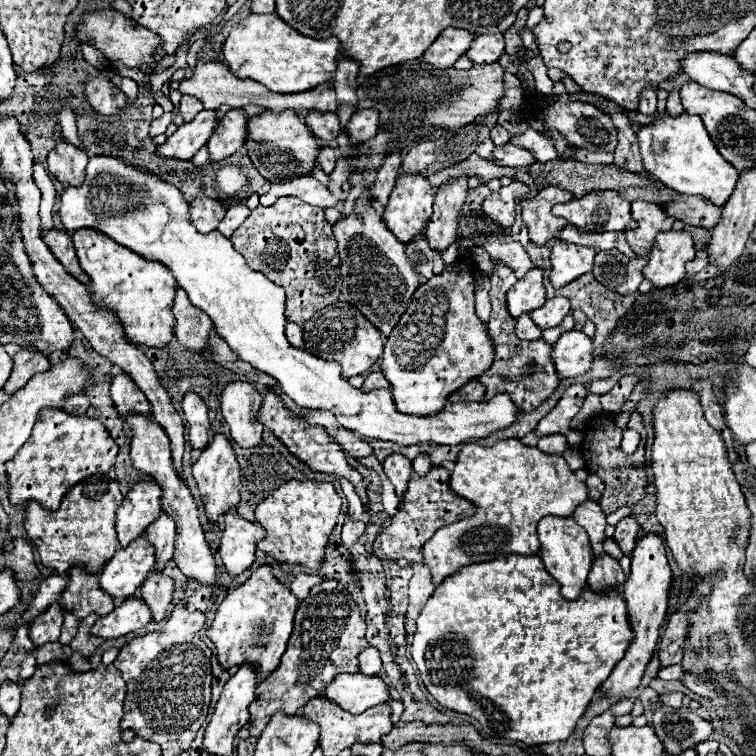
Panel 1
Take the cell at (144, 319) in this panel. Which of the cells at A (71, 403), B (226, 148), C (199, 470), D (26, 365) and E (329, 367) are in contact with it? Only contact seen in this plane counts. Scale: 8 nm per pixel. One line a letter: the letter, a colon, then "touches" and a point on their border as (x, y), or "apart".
A: apart
B: apart
C: apart
D: apart
E: touches (130, 249)

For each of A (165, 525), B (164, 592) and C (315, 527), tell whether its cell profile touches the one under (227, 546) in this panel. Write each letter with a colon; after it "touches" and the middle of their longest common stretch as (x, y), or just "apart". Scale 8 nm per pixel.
A: apart
B: apart
C: touches (263, 528)

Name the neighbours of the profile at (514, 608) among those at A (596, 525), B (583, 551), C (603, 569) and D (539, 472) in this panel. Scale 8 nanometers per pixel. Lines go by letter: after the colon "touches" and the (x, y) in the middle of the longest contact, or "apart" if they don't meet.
A: apart
B: touches (557, 581)
C: touches (603, 589)
D: touches (485, 561)

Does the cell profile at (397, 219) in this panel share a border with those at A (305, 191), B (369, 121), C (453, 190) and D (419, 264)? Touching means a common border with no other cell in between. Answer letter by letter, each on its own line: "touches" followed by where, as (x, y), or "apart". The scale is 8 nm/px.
A: apart
B: apart
C: touches (432, 210)
D: touches (414, 237)

